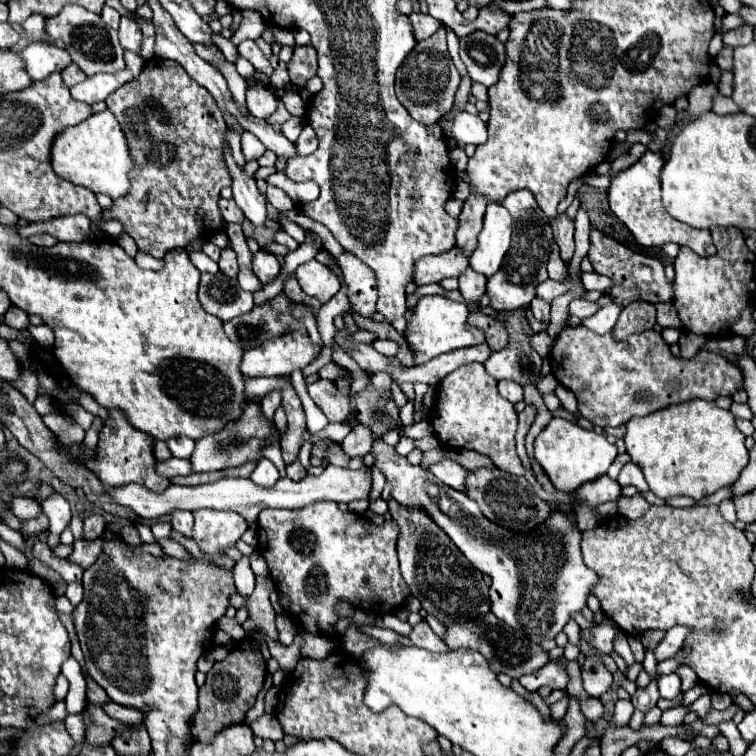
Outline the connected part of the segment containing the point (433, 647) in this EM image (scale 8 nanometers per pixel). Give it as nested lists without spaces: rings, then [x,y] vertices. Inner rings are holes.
[[[419,622],[417,626],[413,626],[413,632],[409,638],[419,648],[427,648],[431,652],[449,652],[447,644],[443,644],[443,640],[433,634],[433,630],[429,628],[427,622]]]

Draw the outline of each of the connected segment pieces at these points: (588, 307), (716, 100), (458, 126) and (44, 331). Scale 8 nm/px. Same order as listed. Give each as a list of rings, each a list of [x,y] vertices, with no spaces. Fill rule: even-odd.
[[[583,298],[573,300],[573,302],[569,304],[569,314],[571,314],[571,316],[579,316],[579,318],[593,316],[597,310],[599,310],[599,306],[597,306],[595,302],[589,302],[589,300],[583,300]]]
[[[717,92],[717,94],[713,96],[711,112],[721,114],[721,116],[725,116],[725,114],[735,114],[735,112],[739,112],[739,106],[737,106],[731,98],[727,98],[727,96],[723,96],[723,94]]]
[[[469,112],[457,114],[453,122],[453,138],[451,142],[463,142],[479,146],[487,140],[487,126],[479,116],[473,116]]]
[[[41,324],[41,326],[29,326],[29,332],[31,332],[31,336],[39,342],[39,344],[43,344],[43,346],[53,346],[53,330],[47,326],[47,324]]]

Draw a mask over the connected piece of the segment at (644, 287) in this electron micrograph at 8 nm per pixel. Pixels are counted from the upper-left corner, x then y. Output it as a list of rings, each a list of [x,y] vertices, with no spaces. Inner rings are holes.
[[[591,228],[591,248],[589,248],[587,256],[589,256],[595,272],[611,278],[613,286],[605,294],[609,294],[613,298],[613,302],[619,306],[627,306],[627,304],[635,302],[635,292],[637,292],[639,300],[649,302],[649,304],[669,302],[673,296],[673,286],[665,280],[663,264],[657,258],[637,254],[637,252],[629,250],[627,246],[623,246],[621,242],[617,242],[615,238],[603,234],[597,228]]]

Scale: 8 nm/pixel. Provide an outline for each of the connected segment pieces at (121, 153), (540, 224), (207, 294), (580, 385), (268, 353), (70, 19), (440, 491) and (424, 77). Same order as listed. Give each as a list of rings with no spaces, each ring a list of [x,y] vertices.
[[[109,110],[91,114],[77,126],[63,128],[63,132],[59,132],[59,136],[55,136],[51,144],[51,168],[59,178],[79,184],[95,194],[107,194],[113,200],[127,194],[129,190],[127,174],[131,166],[133,160],[127,150],[125,134]]]
[[[527,190],[513,192],[499,204],[507,208],[511,218],[515,220],[515,236],[501,268],[487,280],[487,296],[491,298],[491,306],[495,310],[515,310],[519,306],[527,306],[535,298],[537,284],[547,280],[547,260],[553,250],[553,230],[549,224],[551,218],[543,214],[543,210],[537,206],[535,196]]]
[[[201,274],[199,302],[207,314],[227,322],[233,316],[253,310],[253,294],[239,288],[237,278],[219,274]]]
[[[565,326],[551,350],[551,370],[557,382],[575,394],[581,416],[601,428],[621,426],[633,416],[647,416],[665,406],[681,404],[693,398],[715,400],[719,396],[733,396],[737,390],[743,388],[743,370],[735,362],[729,362],[723,354],[699,350],[691,360],[681,360],[669,352],[667,342],[655,330],[633,334],[627,336],[627,340],[619,342],[613,338],[611,332],[599,336],[585,326]]]
[[[287,332],[287,336],[277,336],[275,340],[267,340],[267,344],[261,344],[259,348],[247,350],[243,354],[241,362],[241,372],[247,378],[257,378],[257,376],[285,376],[291,374],[293,370],[301,370],[315,362],[321,356],[321,346],[311,342],[309,334],[303,332]]]
[[[67,4],[57,16],[51,16],[45,20],[45,30],[51,40],[63,40],[65,50],[71,54],[73,62],[87,74],[93,76],[97,72],[117,72],[125,66],[123,60],[123,48],[117,38],[117,30],[103,28],[99,20],[95,20],[97,14],[85,10],[77,4]]]
[[[381,438],[373,440],[371,454],[375,458],[373,466],[385,474],[391,486],[393,500],[407,508],[423,508],[431,520],[447,532],[463,556],[479,572],[491,576],[491,612],[499,620],[525,632],[529,640],[543,642],[547,638],[555,638],[571,620],[571,612],[579,612],[587,604],[589,588],[595,586],[597,574],[583,564],[579,528],[561,512],[551,512],[547,522],[541,524],[545,526],[545,540],[539,540],[535,534],[535,544],[531,544],[525,534],[513,534],[489,522],[471,498],[459,490],[439,484],[429,470],[409,464],[405,456],[395,452],[395,446],[385,444]]]
[[[439,28],[431,38],[417,42],[411,54],[405,58],[397,72],[395,80],[395,92],[399,102],[407,108],[407,112],[421,124],[429,126],[435,124],[443,114],[447,114],[453,106],[455,92],[461,84],[461,76],[451,62],[451,56],[447,52],[447,42],[445,42],[447,28]]]

